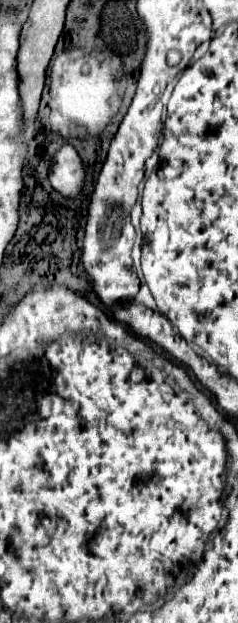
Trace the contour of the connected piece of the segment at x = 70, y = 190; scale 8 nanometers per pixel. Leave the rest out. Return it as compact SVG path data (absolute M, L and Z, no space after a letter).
M64 145L56 153L50 169L50 183L60 195L68 199L74 199L82 191L86 183L86 173L82 159L72 145Z

